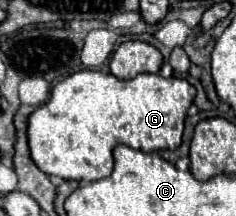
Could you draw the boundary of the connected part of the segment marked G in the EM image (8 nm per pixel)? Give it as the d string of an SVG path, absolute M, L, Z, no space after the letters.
M80 70L80 72L74 72L72 76L68 76L66 80L58 82L54 88L52 88L52 94L48 98L48 102L40 108L36 108L30 118L28 118L28 144L30 144L30 156L32 160L36 162L36 166L50 174L50 176L60 176L60 178L66 178L66 180L78 180L78 182L92 182L92 180L100 180L100 178L106 178L108 174L112 174L112 166L114 166L114 154L112 150L118 146L118 144L124 144L124 146L130 146L134 150L142 150L142 152L152 152L152 150L176 150L182 142L182 132L184 132L184 120L186 120L186 112L188 108L192 106L194 102L194 96L196 96L196 88L184 80L184 78L162 78L160 74L138 74L136 78L132 80L118 80L114 74L104 74L100 70Z

